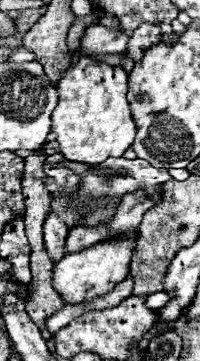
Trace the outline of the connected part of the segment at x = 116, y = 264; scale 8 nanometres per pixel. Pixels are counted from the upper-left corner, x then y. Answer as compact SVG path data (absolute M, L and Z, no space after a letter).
M105 241L83 249L81 253L69 253L53 269L53 287L61 295L65 305L79 305L103 297L129 275L133 251L135 241Z

